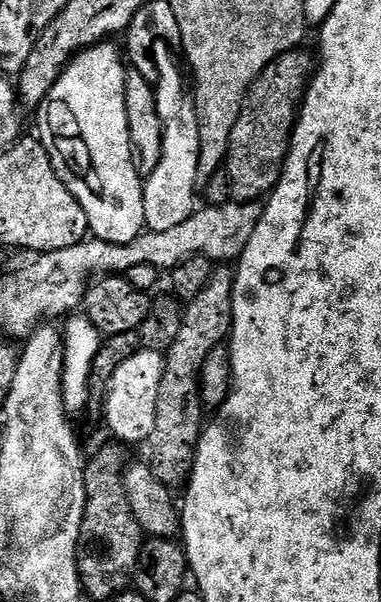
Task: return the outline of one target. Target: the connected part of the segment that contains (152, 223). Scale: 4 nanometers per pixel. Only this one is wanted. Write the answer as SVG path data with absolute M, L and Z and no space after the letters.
M162 41L155 46L155 68L159 77L154 88L157 113L161 117L163 126L163 144L161 145L161 161L157 161L157 169L153 169L153 173L146 176L143 185L146 230L149 231L173 229L197 210L195 183L200 182L201 129L197 129L195 101L189 90L188 76L177 55L177 60L175 60L175 55L171 51L174 50Z

